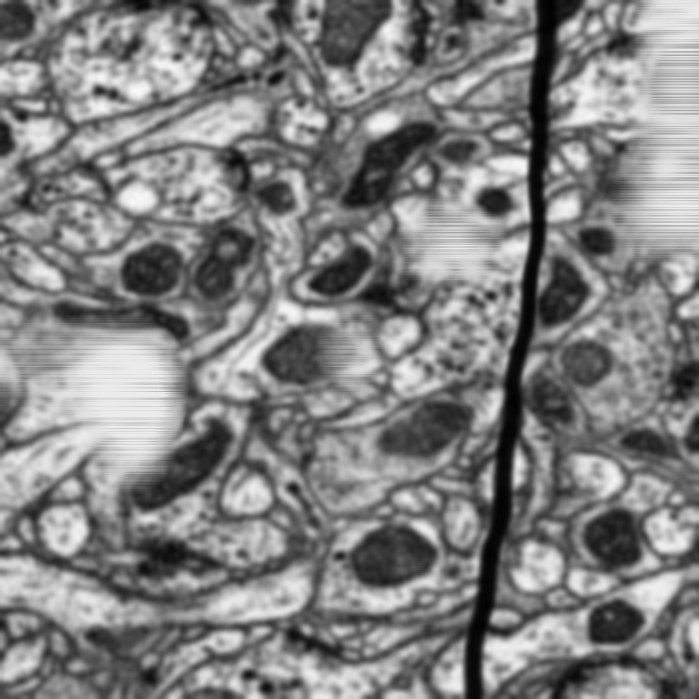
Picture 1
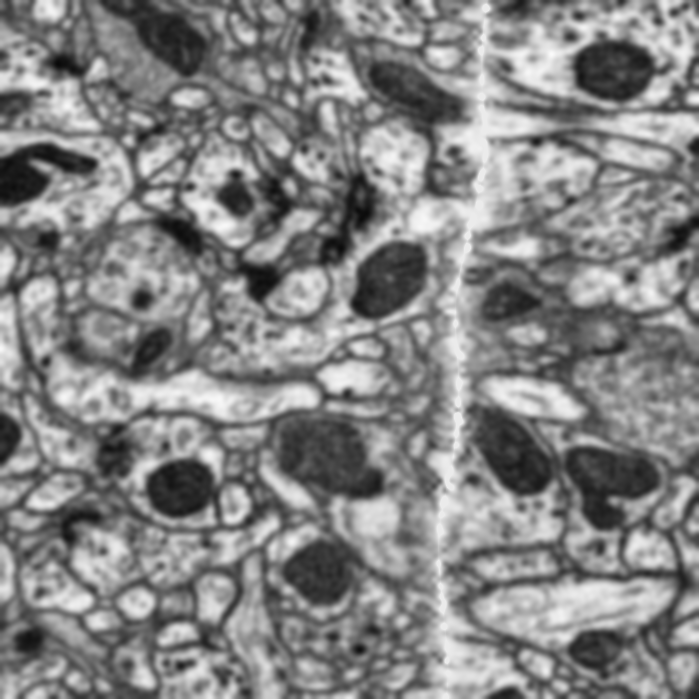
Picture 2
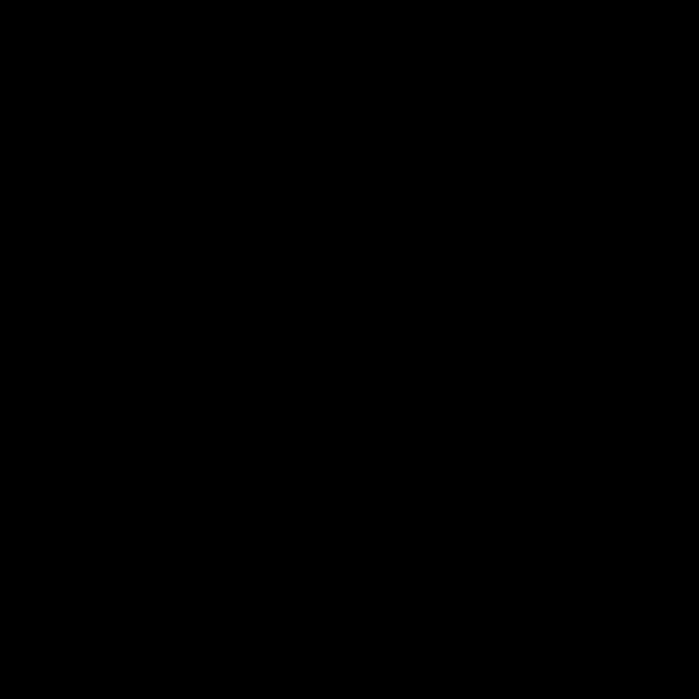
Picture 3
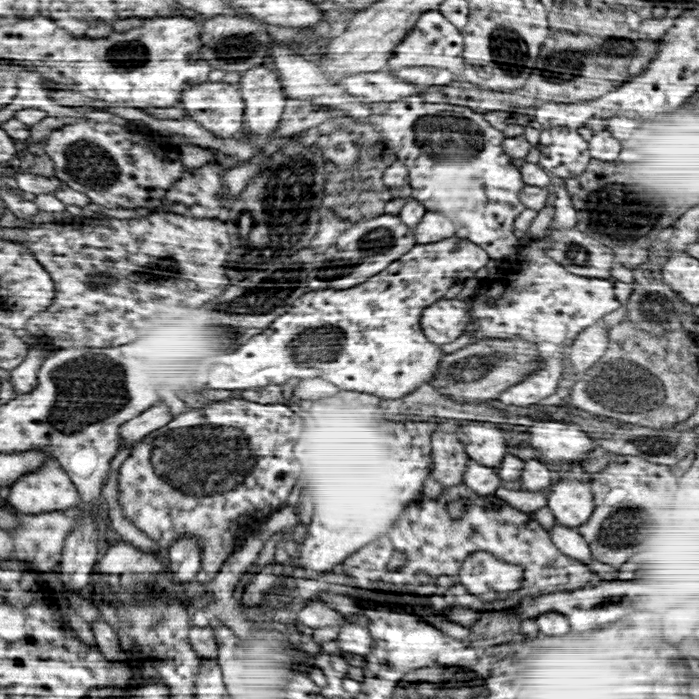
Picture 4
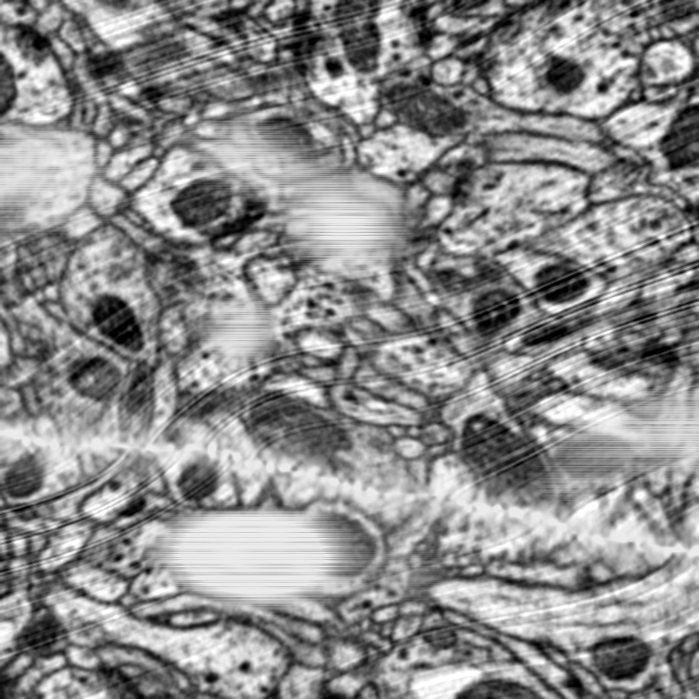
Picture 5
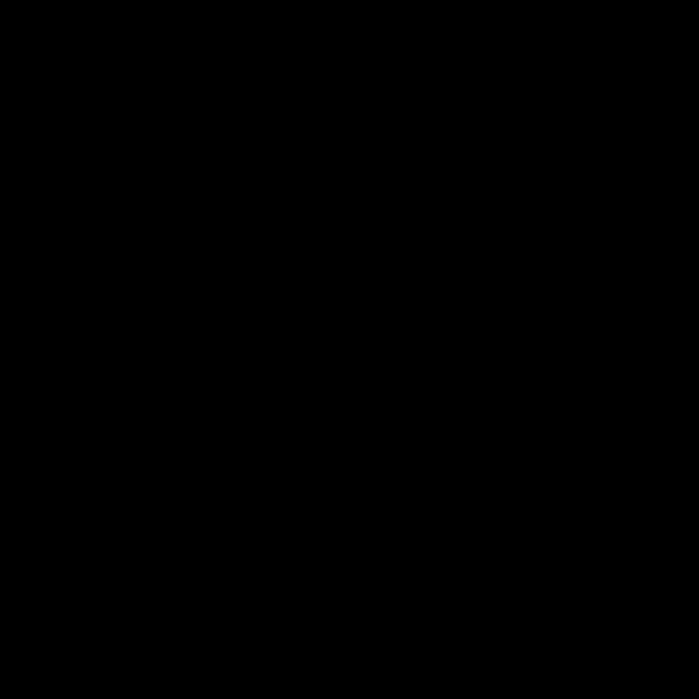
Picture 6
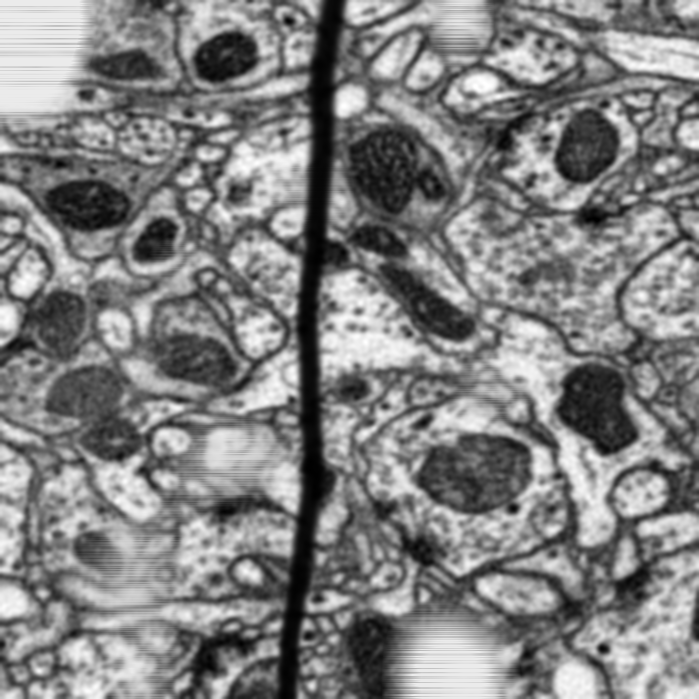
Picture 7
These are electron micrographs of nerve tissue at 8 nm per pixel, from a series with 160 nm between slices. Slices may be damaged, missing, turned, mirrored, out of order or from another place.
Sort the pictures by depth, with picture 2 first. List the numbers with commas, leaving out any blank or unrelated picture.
2, 5, 1, 4, 7

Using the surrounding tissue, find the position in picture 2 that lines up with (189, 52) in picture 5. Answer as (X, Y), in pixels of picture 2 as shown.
(196, 56)

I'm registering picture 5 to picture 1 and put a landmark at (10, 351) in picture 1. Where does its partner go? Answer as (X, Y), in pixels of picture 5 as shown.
(694, 346)

